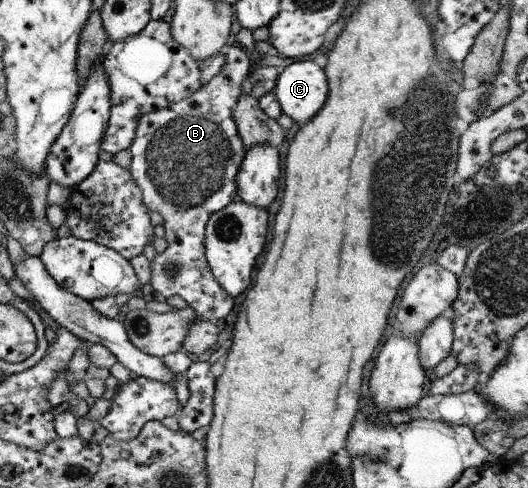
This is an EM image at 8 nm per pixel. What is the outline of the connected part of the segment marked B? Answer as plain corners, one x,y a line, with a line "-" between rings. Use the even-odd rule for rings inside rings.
232,40
225,49
225,62
220,72
192,96
168,108
141,116
129,148
131,154
129,170
134,182
142,190
142,200
146,208
158,212
164,218
167,247
150,263
152,268
150,284
156,292
160,292
166,298
172,295
181,296
194,312
198,312
202,320
211,323
217,323
221,318
228,316
234,308
234,299
218,284
210,270
205,253
205,230
210,216
230,204
235,197
238,198
236,176
246,154
245,144
240,138
232,112
236,108
238,98
243,94
242,82
249,76
250,61
245,48
-
170,266
178,268
178,272
166,272
166,268
-
164,280
170,286
160,286
160,282

